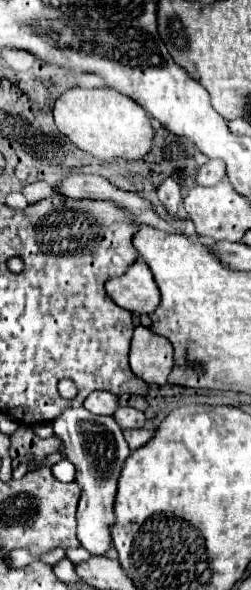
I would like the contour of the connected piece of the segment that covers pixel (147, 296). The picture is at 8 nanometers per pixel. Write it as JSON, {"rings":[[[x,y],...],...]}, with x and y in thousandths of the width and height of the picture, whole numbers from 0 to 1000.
{"rings":[[[570,444],[522,447],[490,468],[434,471],[418,478],[418,492],[466,519],[546,532],[610,532],[633,519],[625,481]]]}

